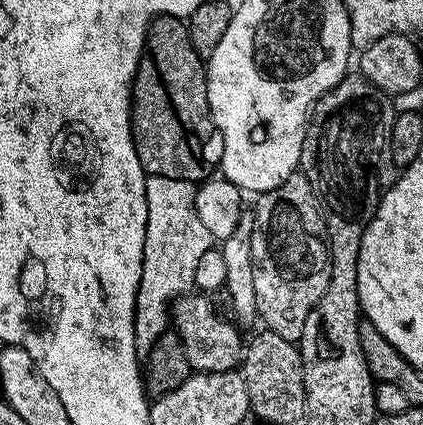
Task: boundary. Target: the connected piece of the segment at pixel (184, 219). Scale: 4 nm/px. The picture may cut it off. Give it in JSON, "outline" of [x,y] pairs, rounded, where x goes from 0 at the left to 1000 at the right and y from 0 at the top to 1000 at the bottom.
{"outline":[[[352,412],[345,424],[345,468],[350,471],[350,546],[340,555],[340,621],[326,671],[326,713],[317,736],[317,779],[329,826],[352,826],[383,786],[395,784],[407,758],[407,720],[414,701],[452,689],[461,680],[459,652],[473,602],[501,584],[492,536],[473,520],[459,487],[461,431],[416,424],[397,414]]]}

